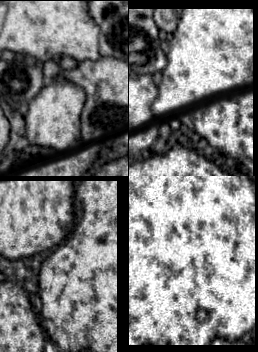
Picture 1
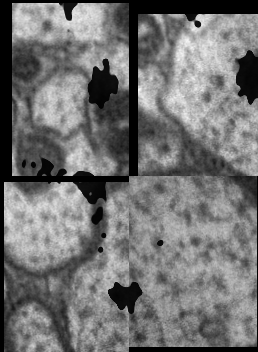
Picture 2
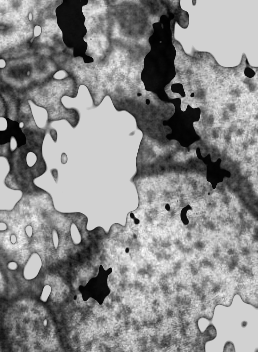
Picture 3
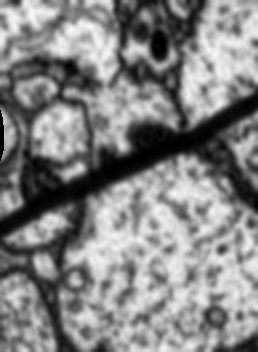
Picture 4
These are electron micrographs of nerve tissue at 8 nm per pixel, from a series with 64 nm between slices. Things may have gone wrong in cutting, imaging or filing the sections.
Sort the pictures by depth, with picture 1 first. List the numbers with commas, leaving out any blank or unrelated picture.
1, 2, 3, 4

